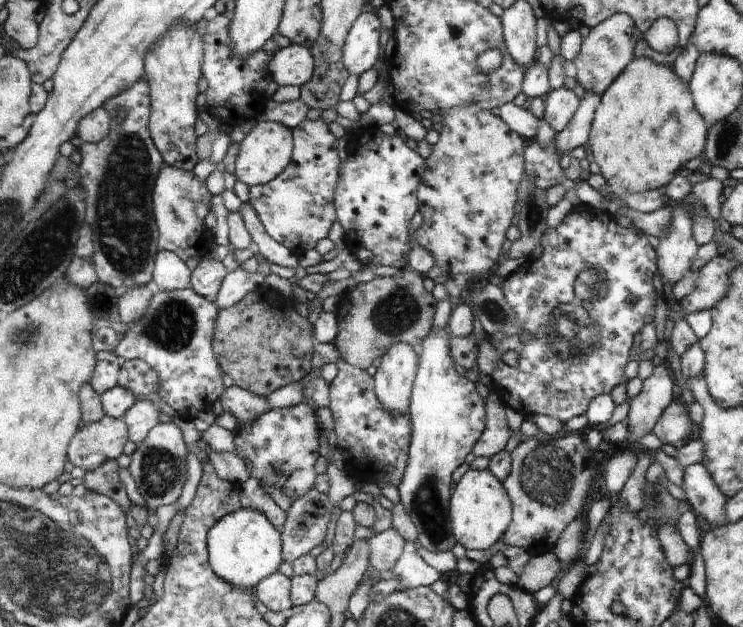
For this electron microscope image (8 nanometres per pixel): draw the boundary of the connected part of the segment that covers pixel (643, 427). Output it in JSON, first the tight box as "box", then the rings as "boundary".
{"box":[629,358,671,442],"boundary":[[[663,358],[655,360],[655,368],[649,374],[649,378],[643,380],[641,392],[629,400],[629,442],[637,442],[641,436],[649,434],[657,422],[657,418],[663,414],[671,398],[671,378],[669,372],[659,366]]]}

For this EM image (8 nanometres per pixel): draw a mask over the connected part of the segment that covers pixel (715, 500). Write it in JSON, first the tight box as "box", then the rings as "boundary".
{"box":[683,464,727,526],"boundary":[[[687,464],[683,468],[685,500],[691,506],[691,512],[701,516],[709,526],[725,526],[725,502],[727,498],[717,490],[705,466]]]}

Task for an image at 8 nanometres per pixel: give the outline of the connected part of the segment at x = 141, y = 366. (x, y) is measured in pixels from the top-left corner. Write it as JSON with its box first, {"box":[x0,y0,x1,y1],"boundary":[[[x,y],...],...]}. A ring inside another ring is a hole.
{"box":[119,360,161,396],"boundary":[[[131,360],[125,362],[121,366],[121,374],[119,374],[119,386],[125,386],[129,390],[133,390],[137,396],[145,396],[151,392],[159,392],[161,390],[161,376],[159,372],[147,364],[145,360]]]}

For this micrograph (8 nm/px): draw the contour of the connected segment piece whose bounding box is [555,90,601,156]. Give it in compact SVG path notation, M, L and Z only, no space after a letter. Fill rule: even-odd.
M585 90L583 96L577 98L577 110L571 114L565 128L555 134L555 146L559 148L561 156L571 154L575 148L581 148L583 144L589 142L591 120L599 98L601 96L593 90Z

